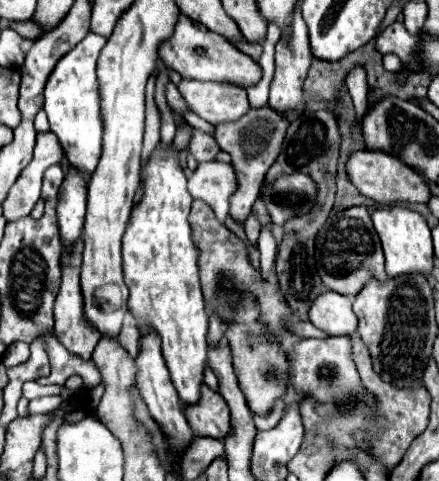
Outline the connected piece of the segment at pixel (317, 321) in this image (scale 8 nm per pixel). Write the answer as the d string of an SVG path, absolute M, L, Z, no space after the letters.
M338 292L320 294L310 306L310 322L328 332L330 336L346 336L356 332L358 318L352 312L352 300L348 296L340 296Z

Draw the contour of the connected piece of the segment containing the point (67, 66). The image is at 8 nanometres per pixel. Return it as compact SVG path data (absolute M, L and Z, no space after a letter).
M88 34L80 44L76 44L54 68L46 82L46 104L44 110L50 120L52 132L58 136L64 154L70 164L90 182L90 176L102 156L102 120L100 120L100 92L96 80L96 60L104 48L106 38L98 34Z

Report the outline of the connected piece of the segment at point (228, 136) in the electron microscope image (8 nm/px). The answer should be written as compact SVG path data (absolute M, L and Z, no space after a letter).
M258 108L258 110L248 110L240 120L234 122L224 122L224 124L214 124L214 140L220 144L220 150L226 150L232 158L232 168L236 172L236 192L232 194L230 200L230 218L236 220L238 224L244 224L252 204L258 198L260 186L264 182L264 176L268 168L274 164L274 160L280 154L282 140L286 134L286 128L290 124L292 114L278 114L272 108Z

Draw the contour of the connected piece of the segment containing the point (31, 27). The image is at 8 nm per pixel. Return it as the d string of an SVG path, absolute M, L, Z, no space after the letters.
M32 20L30 22L12 22L10 28L16 30L26 40L38 40L44 34L44 30L36 22L32 22Z

